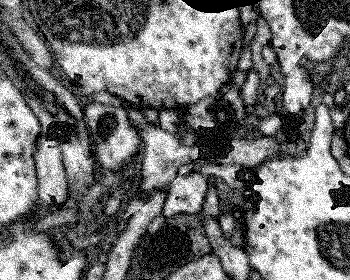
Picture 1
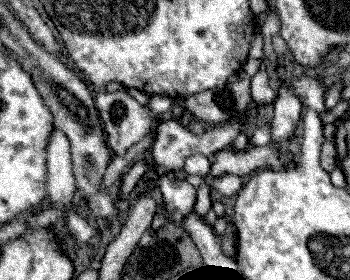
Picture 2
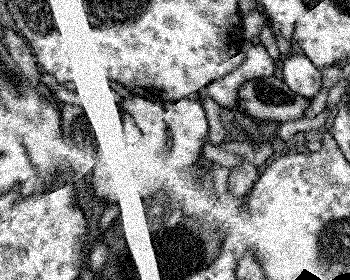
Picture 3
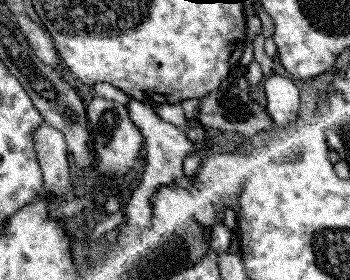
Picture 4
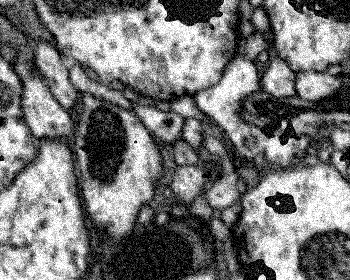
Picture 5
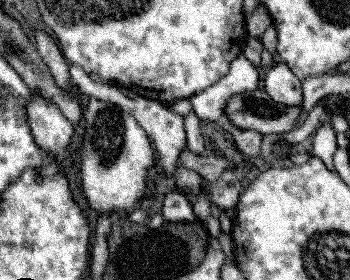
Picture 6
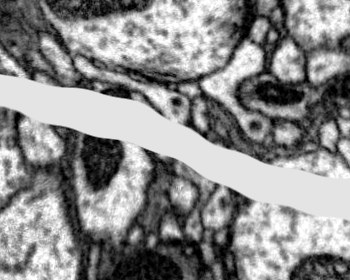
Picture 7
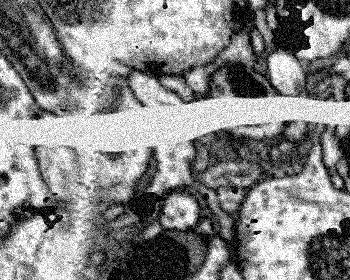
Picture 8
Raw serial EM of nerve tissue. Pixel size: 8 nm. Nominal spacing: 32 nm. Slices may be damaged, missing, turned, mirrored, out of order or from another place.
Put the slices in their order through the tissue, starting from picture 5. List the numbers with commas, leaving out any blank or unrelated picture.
5, 7, 6, 3, 8, 4, 1, 2

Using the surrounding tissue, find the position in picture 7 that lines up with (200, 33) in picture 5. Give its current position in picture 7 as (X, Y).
(203, 25)

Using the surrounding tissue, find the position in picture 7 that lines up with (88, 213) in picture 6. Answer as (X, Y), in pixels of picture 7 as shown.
(80, 234)

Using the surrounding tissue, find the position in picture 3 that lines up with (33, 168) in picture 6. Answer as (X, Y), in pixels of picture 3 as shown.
(23, 179)

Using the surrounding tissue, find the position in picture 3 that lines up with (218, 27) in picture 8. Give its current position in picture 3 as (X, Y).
(217, 59)

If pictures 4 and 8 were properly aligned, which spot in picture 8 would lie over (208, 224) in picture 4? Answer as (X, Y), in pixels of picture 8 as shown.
(206, 234)

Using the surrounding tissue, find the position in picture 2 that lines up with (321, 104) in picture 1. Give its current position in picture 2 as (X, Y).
(312, 114)

